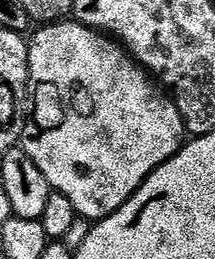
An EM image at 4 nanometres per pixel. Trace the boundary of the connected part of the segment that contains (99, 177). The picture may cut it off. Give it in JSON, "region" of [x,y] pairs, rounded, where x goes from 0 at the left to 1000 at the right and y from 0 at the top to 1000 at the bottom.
{"region":[[[274,81],[181,100],[172,116],[130,151],[140,185],[130,382],[149,409],[135,417],[130,456],[116,463],[102,498],[93,564],[102,579],[130,591],[130,606],[149,606],[149,622],[167,622],[167,641],[181,645],[186,668],[205,668],[205,683],[228,699],[237,726],[265,749],[316,761],[316,776],[335,776],[335,792],[363,811],[367,834],[423,853],[493,846],[521,822],[540,822],[540,807],[558,807],[558,792],[577,792],[577,776],[595,776],[595,761],[614,761],[633,745],[633,730],[651,730],[660,703],[730,645],[763,637],[763,622],[795,614],[847,571],[874,521],[865,486],[819,421],[809,386],[758,363],[740,324],[702,301],[679,263],[656,255],[642,232],[567,178],[563,162],[498,143],[479,124],[442,120],[433,104],[395,104],[386,89],[358,81]]]}

